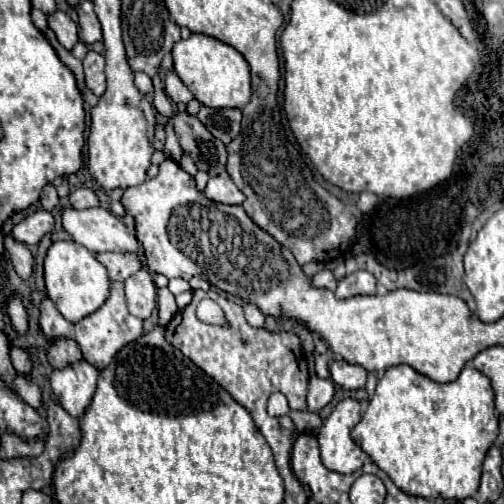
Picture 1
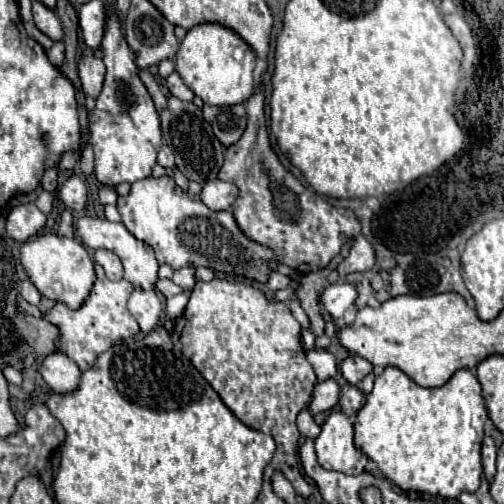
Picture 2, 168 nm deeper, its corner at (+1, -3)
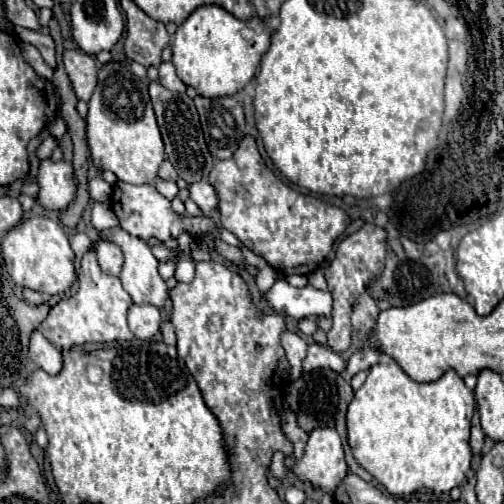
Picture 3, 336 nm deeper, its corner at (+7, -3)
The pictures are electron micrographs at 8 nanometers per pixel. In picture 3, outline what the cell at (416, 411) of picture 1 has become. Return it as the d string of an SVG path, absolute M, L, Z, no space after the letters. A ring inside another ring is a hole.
M396 361L376 363L348 407L348 445L354 459L392 495L410 495L416 491L448 493L454 487L464 485L466 473L470 471L472 451L468 441L474 407L472 389L466 387L464 379L454 369L446 371L438 381L416 383L396 365Z

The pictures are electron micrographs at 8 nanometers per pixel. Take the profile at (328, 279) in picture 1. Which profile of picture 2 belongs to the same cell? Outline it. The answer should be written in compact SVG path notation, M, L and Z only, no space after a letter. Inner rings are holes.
M274 271L274 273L270 273L270 279L266 281L266 285L272 289L272 291L278 291L278 289L286 289L286 285L290 283L290 279L288 277L284 277L284 275L280 275L278 271Z

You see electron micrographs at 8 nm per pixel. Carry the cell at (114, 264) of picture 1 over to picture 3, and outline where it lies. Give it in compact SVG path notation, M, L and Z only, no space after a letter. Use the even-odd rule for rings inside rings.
M98 241L94 245L94 251L98 255L98 265L100 265L102 273L108 273L108 275L118 275L120 273L124 259L122 259L122 251L114 243Z

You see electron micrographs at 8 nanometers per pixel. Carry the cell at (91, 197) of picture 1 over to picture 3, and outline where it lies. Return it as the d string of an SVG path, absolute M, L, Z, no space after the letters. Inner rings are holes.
M42 161L38 171L40 193L38 201L48 211L64 211L76 197L74 169L72 163L66 161Z

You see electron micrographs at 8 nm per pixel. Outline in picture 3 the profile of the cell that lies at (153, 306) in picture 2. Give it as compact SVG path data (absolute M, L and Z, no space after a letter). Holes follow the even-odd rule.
M132 305L128 311L128 327L138 339L152 339L160 331L162 313L154 305Z

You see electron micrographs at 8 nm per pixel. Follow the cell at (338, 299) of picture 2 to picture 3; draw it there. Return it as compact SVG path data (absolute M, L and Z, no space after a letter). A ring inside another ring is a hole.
M276 281L264 297L274 311L286 313L294 319L332 317L332 295L312 285L296 289L290 287L286 281Z

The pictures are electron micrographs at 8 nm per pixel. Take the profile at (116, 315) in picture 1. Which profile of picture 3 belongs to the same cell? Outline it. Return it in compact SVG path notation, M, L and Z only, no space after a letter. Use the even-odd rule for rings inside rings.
M94 249L84 253L78 275L80 275L78 293L70 299L56 303L50 309L44 323L40 325L40 333L44 333L44 337L48 337L48 341L52 341L52 345L56 345L56 349L60 349L62 353L72 349L74 345L84 345L84 343L118 342L123 345L125 342L132 341L134 333L128 329L128 323L126 323L126 313L128 313L128 307L132 305L132 299L122 289L122 283L118 277L104 275L100 271Z

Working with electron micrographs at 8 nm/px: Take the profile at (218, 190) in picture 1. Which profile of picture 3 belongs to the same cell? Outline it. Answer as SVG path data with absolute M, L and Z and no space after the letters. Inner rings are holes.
M198 181L190 185L190 197L200 207L202 213L212 213L218 207L218 193L208 181Z

